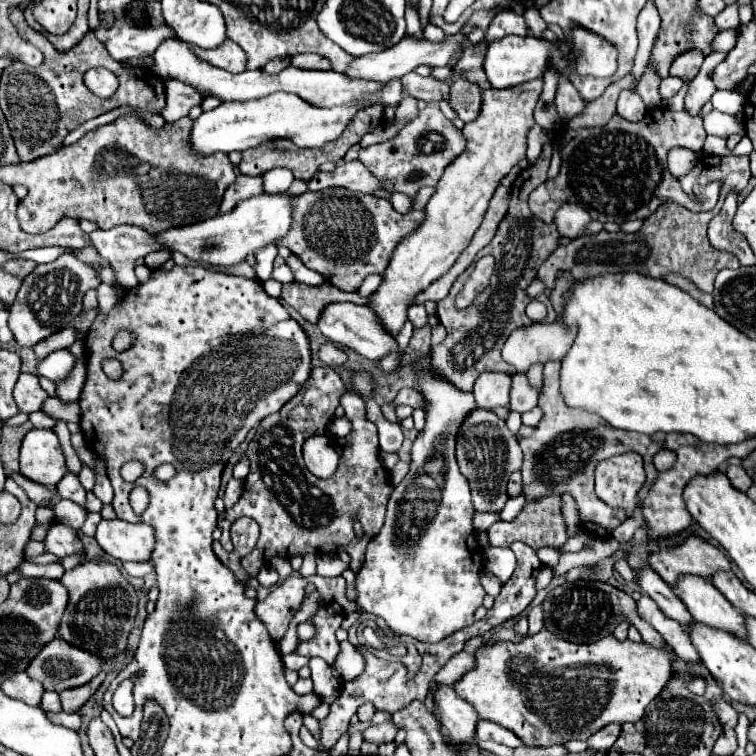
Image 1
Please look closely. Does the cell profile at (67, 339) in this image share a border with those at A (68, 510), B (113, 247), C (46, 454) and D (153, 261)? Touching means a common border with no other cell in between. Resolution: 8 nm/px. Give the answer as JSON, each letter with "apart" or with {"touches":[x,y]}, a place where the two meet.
{"A":"apart","B":"apart","C":"apart","D":"apart"}

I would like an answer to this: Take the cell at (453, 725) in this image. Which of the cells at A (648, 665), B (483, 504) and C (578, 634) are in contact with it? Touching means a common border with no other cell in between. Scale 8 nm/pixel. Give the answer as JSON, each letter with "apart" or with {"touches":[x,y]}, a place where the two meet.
{"A":{"touches":[466,701]},"B":"apart","C":"apart"}

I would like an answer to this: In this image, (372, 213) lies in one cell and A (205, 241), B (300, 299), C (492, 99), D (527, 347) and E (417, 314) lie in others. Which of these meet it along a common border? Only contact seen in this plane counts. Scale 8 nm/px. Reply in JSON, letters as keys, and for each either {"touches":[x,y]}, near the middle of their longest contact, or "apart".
{"A":{"touches":[292,221]},"B":{"touches":[339,288]},"C":{"touches":[411,231]},"D":"apart","E":"apart"}

